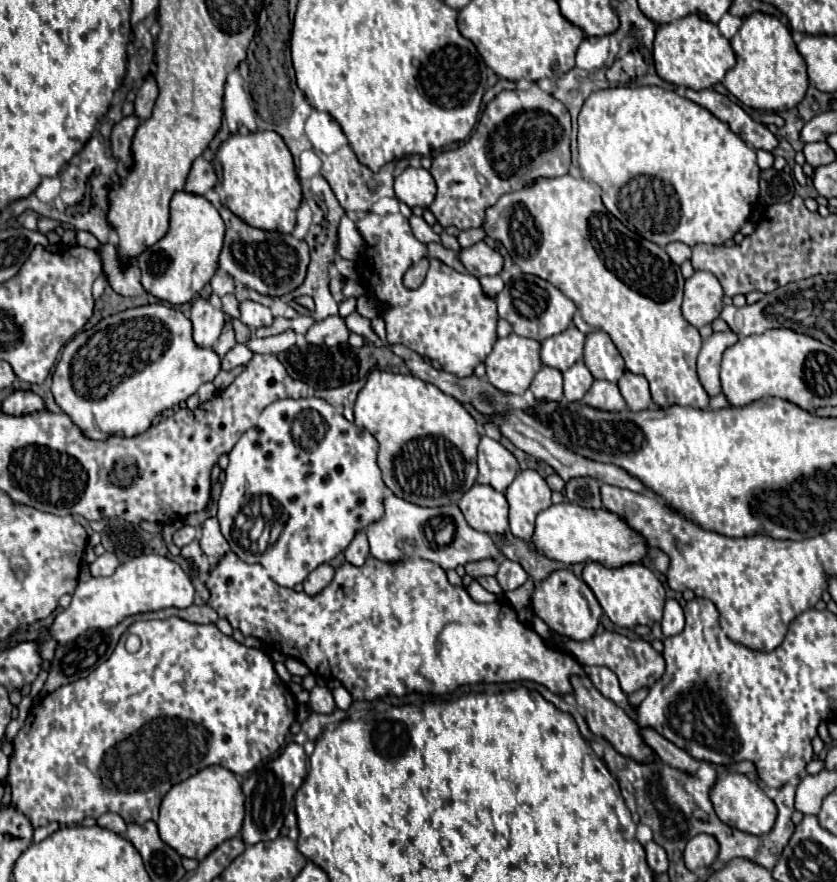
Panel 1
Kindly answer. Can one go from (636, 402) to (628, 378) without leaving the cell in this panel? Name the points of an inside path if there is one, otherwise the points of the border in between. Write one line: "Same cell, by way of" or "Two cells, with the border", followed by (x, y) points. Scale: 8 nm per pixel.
Same cell, by way of (626, 390)

